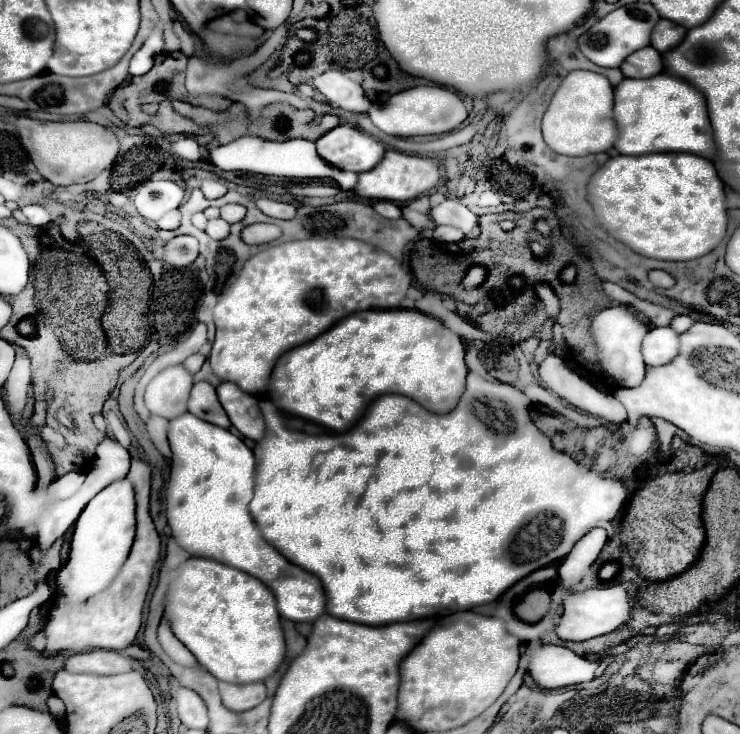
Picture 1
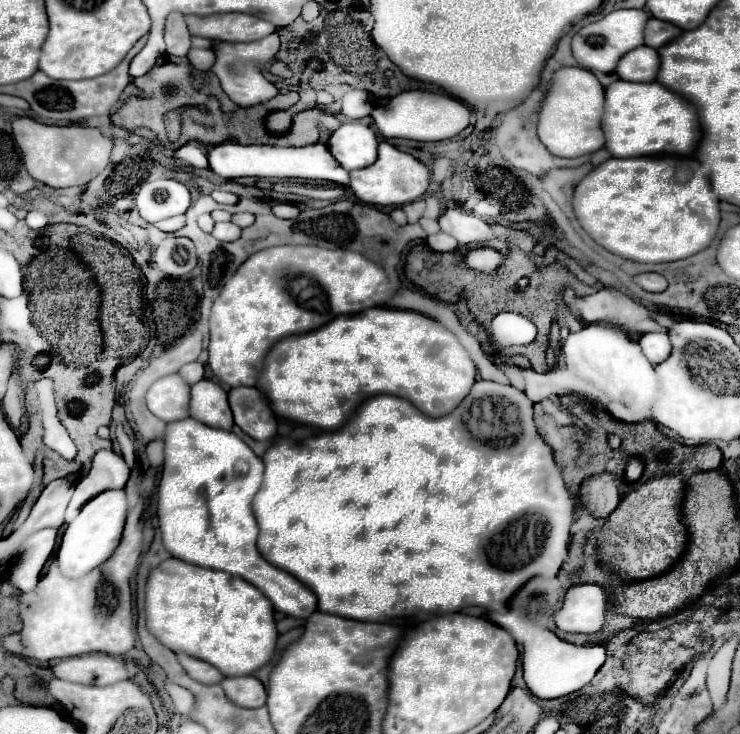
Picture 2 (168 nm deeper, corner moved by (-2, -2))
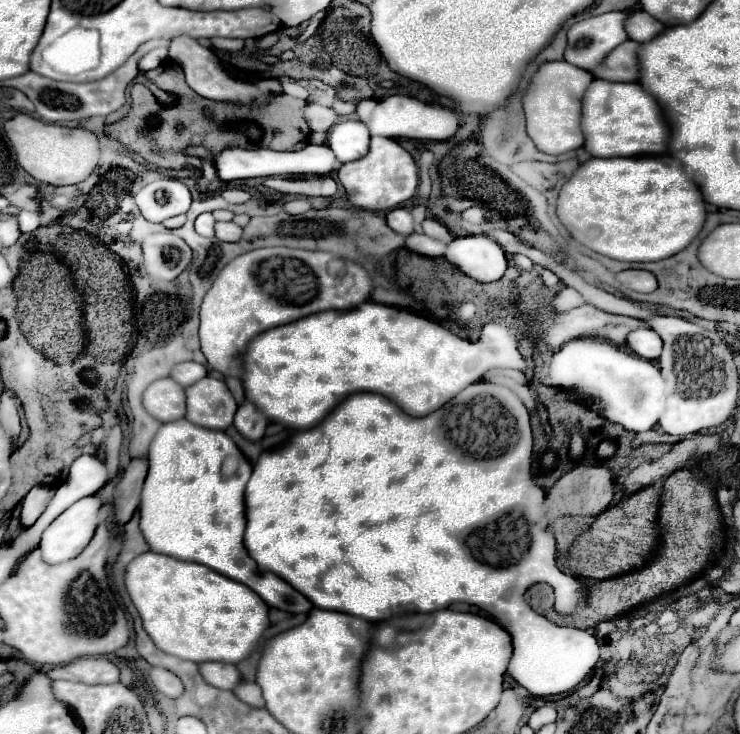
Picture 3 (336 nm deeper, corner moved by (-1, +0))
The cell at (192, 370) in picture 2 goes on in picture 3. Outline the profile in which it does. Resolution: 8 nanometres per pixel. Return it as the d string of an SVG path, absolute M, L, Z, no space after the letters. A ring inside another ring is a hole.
M181 362L171 370L171 378L181 382L181 386L185 386L185 388L191 386L193 382L201 380L203 376L207 376L207 370L205 370L205 366L197 364L197 362Z

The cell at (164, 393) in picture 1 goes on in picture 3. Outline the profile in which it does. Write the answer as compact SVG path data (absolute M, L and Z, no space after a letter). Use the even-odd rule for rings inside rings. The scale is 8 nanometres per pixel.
M173 378L155 380L143 394L143 406L161 422L185 418L185 388Z

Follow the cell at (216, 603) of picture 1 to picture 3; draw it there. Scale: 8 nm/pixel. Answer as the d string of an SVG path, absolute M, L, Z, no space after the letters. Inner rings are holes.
M147 552L127 566L125 586L151 640L181 660L239 664L269 628L269 606L249 586L203 564Z

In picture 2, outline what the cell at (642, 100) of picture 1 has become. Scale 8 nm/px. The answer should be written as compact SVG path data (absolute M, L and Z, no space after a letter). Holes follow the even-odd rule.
M616 80L604 90L602 132L606 138L604 148L618 158L656 154L690 156L700 140L700 122L694 108L662 84Z

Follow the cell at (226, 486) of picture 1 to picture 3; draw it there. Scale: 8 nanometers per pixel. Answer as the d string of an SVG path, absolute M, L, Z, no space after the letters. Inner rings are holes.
M181 418L161 426L157 438L153 438L153 446L149 446L147 458L149 474L141 492L139 514L143 536L153 552L203 564L227 578L243 582L271 608L291 614L307 614L313 608L313 604L283 578L261 570L243 546L243 532L247 526L245 486L253 468L231 436L221 430L193 426L193 422ZM227 456L237 456L241 464L231 478L221 474L221 464Z

